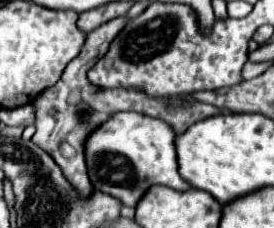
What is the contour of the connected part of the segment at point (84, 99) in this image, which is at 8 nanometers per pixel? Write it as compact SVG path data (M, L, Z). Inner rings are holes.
M124 17L114 19L112 23L106 23L102 27L98 27L96 31L88 33L82 51L78 53L78 57L72 59L72 63L68 63L68 67L64 69L60 81L52 87L48 87L46 91L42 91L36 99L36 133L32 137L32 141L42 147L44 151L48 151L54 161L62 167L66 179L70 183L74 183L74 187L78 187L78 191L82 193L90 193L92 185L88 179L88 167L86 167L86 157L84 157L84 143L86 139L92 135L92 131L96 131L102 123L106 123L116 111L136 111L142 115L150 115L150 117L160 117L166 123L170 123L170 127L174 129L176 135L182 135L190 125L194 125L196 121L208 119L214 113L222 113L218 107L202 103L198 99L194 99L192 95L176 95L174 99L180 99L182 105L170 105L172 97L150 97L148 93L140 91L140 89L100 89L94 83L88 81L86 73L88 69L108 51L108 43L122 31L122 27L126 25ZM62 151L76 151L72 157L66 157Z

